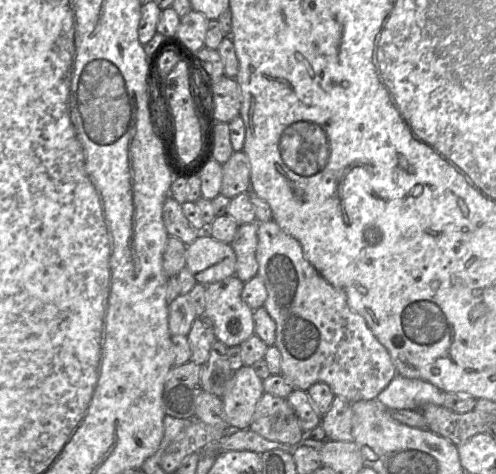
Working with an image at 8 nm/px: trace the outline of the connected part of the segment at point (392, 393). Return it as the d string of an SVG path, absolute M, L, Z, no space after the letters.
M397 374L376 399L388 409L420 410L426 404L443 405L444 392L427 381Z

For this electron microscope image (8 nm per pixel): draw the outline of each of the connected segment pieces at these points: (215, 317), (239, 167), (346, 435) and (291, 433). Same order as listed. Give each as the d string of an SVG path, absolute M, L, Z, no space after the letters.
M231 276L206 285L204 316L212 325L216 339L222 342L227 348L239 346L254 335L254 310L242 300L241 293L243 286L244 283L237 276Z
M234 151L228 161L222 164L221 194L231 199L243 192L250 191L250 163L243 151Z
M335 396L329 410L322 416L320 424L325 430L328 440L353 442L352 404Z
M266 392L256 405L249 429L268 440L291 446L302 444L305 437L287 399Z

